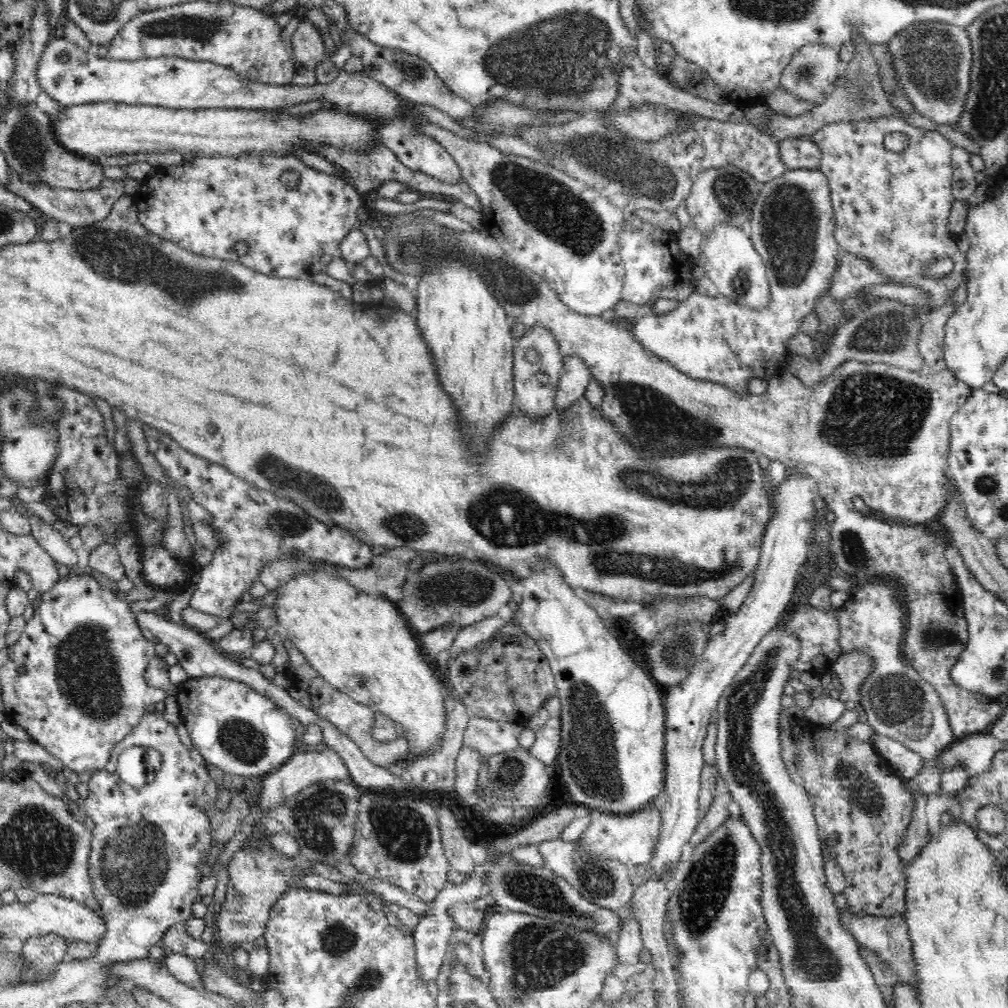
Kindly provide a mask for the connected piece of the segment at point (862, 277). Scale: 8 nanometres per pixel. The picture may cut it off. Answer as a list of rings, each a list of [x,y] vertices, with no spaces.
[[[840,250],[838,266],[830,278],[829,293],[841,305],[848,296],[861,292],[871,285],[893,282],[889,276],[880,274],[867,260]]]

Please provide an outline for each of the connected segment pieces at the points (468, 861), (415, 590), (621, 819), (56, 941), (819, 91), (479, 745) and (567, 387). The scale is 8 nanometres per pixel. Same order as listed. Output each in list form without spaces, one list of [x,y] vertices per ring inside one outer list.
[[[442,806],[436,809],[445,855],[452,870],[462,873],[466,877],[472,876],[479,870],[479,867],[468,851],[471,841],[464,835],[450,807]]]
[[[442,557],[436,561],[424,563],[421,569],[408,573],[401,588],[402,600],[397,602],[396,606],[406,620],[408,627],[417,636],[445,625],[467,628],[482,620],[497,616],[500,608],[510,603],[513,594],[510,586],[506,583],[506,579],[500,573],[486,567],[482,562],[469,561],[467,558],[456,558],[455,561],[452,561],[450,558]]]
[[[654,803],[630,814],[595,813],[590,824],[583,830],[577,848],[589,856],[622,862],[629,869],[644,864],[649,865],[661,824],[661,812],[656,809]]]
[[[54,933],[25,940],[20,951],[24,959],[22,981],[38,983],[48,978],[58,964],[68,959],[66,944],[66,938]]]
[[[810,43],[796,51],[780,78],[780,86],[800,100],[822,104],[840,77],[840,53],[836,47],[824,43]]]
[[[471,718],[464,734],[463,744],[480,752],[481,756],[496,756],[519,747],[518,736],[524,730],[524,723]]]
[[[564,356],[563,366],[565,372],[560,377],[555,398],[555,408],[559,412],[566,412],[576,400],[580,400],[591,380],[589,368],[579,356]]]

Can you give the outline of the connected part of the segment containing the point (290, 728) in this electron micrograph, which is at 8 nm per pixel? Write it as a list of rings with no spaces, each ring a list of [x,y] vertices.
[[[218,675],[203,676],[200,678],[188,677],[185,681],[176,686],[177,701],[180,707],[180,714],[183,724],[186,725],[193,748],[200,752],[204,760],[218,766],[223,772],[229,772],[236,780],[250,776],[266,776],[270,772],[280,768],[288,762],[298,746],[296,743],[297,724],[291,716],[287,716],[275,702],[271,702],[267,696],[262,696],[249,688],[247,684],[222,678]]]

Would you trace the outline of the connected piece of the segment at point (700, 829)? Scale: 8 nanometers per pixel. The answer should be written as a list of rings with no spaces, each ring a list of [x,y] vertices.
[[[719,774],[716,776],[716,791],[717,795],[714,796],[708,812],[701,817],[696,832],[690,838],[690,844],[693,844],[693,846],[704,842],[717,828],[720,828],[721,824],[724,824],[726,818],[731,816],[727,805],[731,793],[725,784],[725,780]]]

